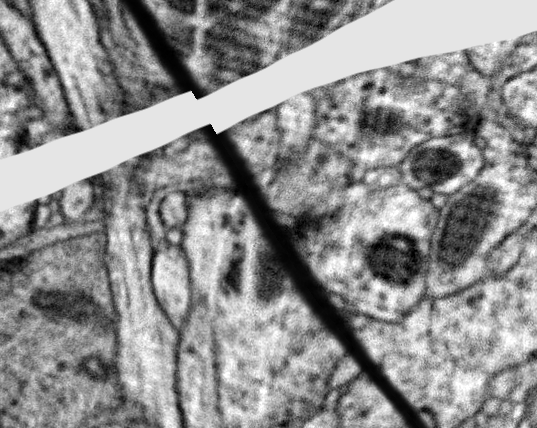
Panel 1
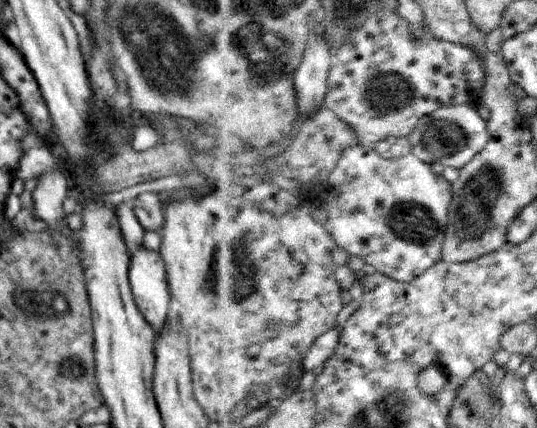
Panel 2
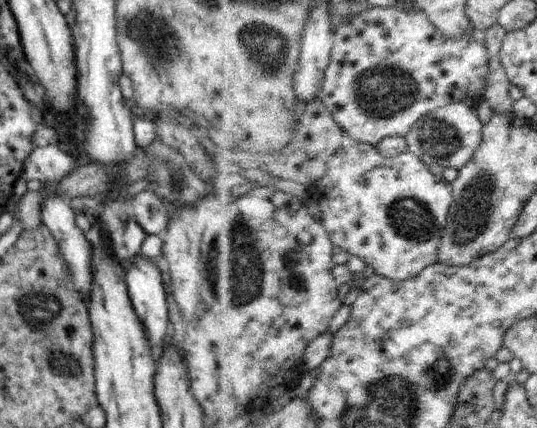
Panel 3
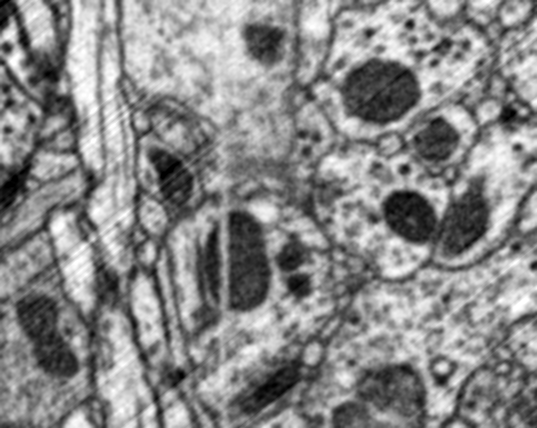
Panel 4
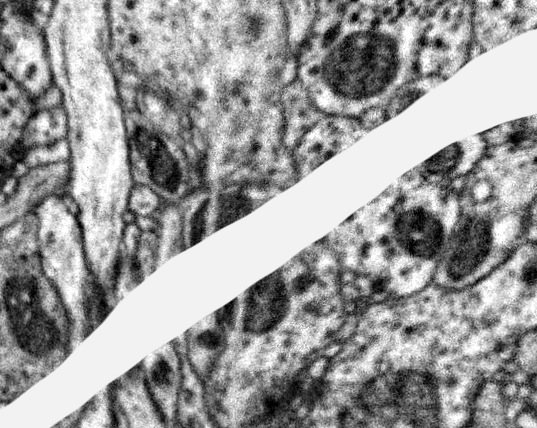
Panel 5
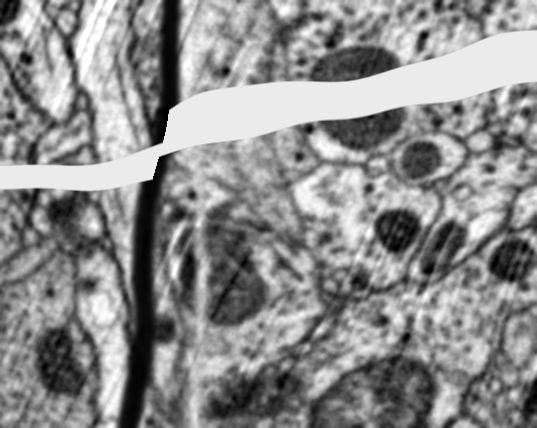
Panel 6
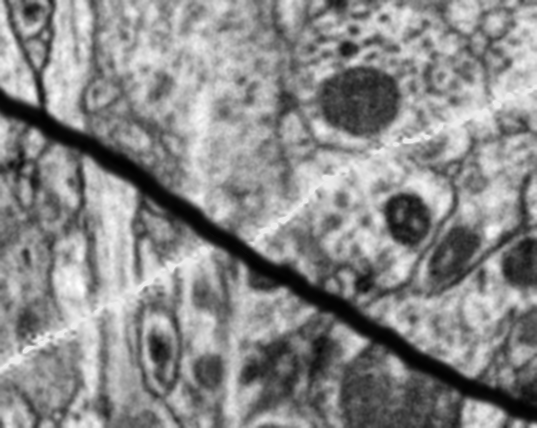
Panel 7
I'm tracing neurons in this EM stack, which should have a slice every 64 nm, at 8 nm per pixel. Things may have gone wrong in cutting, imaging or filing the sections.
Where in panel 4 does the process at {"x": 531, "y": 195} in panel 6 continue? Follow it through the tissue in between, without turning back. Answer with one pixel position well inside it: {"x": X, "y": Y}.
{"x": 536, "y": 214}

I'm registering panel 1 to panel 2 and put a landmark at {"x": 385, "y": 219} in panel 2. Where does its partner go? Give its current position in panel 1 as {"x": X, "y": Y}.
{"x": 364, "y": 254}

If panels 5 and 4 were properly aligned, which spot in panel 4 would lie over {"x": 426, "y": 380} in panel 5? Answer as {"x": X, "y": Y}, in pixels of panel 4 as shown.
{"x": 418, "y": 366}

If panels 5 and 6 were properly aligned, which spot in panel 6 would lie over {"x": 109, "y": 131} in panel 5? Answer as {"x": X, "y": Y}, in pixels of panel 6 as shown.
{"x": 138, "y": 129}

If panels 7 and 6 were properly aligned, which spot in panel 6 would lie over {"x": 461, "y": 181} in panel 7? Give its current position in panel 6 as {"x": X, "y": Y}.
{"x": 450, "y": 191}

